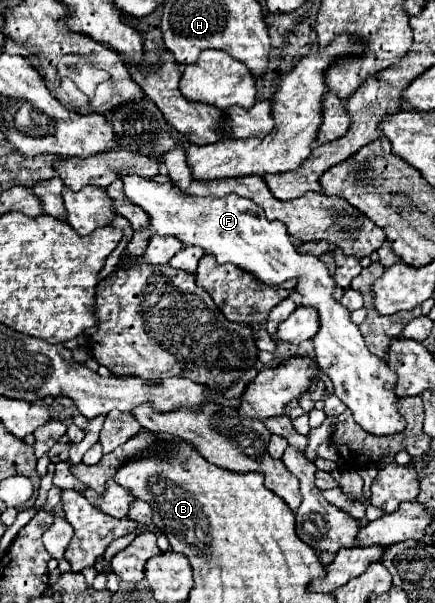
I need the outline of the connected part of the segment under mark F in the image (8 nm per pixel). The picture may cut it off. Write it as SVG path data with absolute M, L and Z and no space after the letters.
M120 175L120 179L124 183L124 195L128 197L128 201L132 201L134 205L142 207L148 213L150 227L156 235L172 235L172 237L180 239L184 245L202 247L206 253L212 253L218 263L234 263L240 269L252 273L258 281L262 281L266 285L280 285L280 281L298 279L298 285L294 291L298 291L302 295L302 305L314 307L320 313L320 331L314 337L314 351L316 351L318 367L334 383L334 395L352 411L354 421L364 431L368 431L372 435L394 435L406 427L406 421L398 413L398 405L396 405L398 403L398 397L394 393L396 379L398 379L396 373L388 367L388 363L384 359L380 359L368 351L360 329L350 321L350 311L344 309L344 305L340 305L334 299L334 295L332 295L334 293L334 279L332 279L330 271L326 269L326 265L318 257L298 253L290 241L290 235L286 233L286 227L280 221L266 221L264 211L256 203L252 203L244 197L236 197L236 195L190 197L190 195L174 191L172 183L156 183L152 179L138 177L138 175Z

